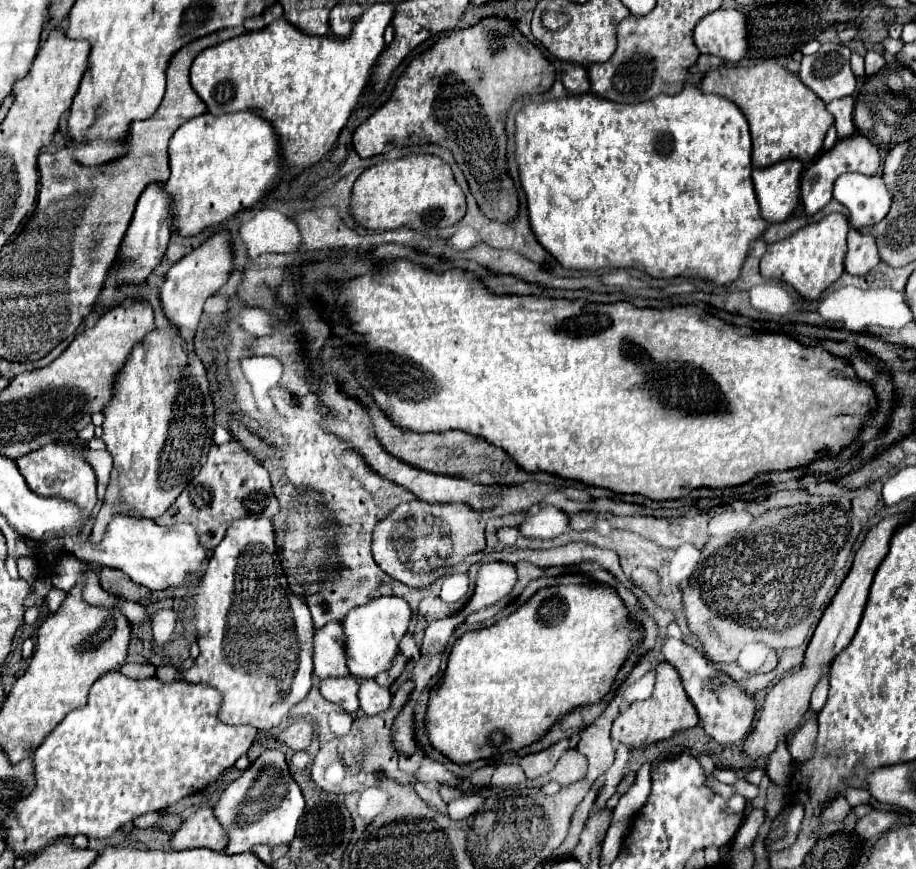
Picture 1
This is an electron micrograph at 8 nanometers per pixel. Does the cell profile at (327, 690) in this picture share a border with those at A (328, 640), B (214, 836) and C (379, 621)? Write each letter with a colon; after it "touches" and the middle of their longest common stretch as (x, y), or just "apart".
A: touches (333, 676)
B: apart
C: touches (355, 676)

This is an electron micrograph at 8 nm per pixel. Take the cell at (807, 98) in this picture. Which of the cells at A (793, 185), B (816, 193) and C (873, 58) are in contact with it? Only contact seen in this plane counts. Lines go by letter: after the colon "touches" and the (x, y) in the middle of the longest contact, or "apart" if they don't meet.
A: touches (781, 161)
B: touches (814, 159)
C: apart

